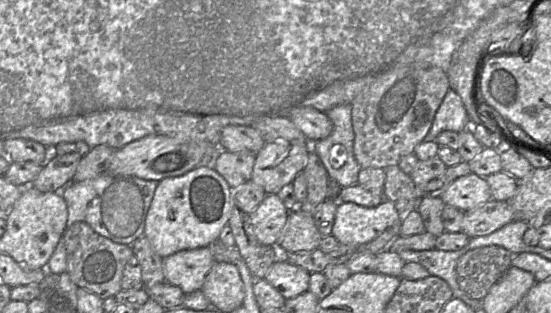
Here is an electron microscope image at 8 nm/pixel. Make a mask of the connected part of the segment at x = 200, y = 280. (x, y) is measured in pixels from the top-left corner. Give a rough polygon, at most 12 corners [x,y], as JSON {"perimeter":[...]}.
{"perimeter":[[207,246],[163,258],[165,282],[201,290],[215,262]]}

